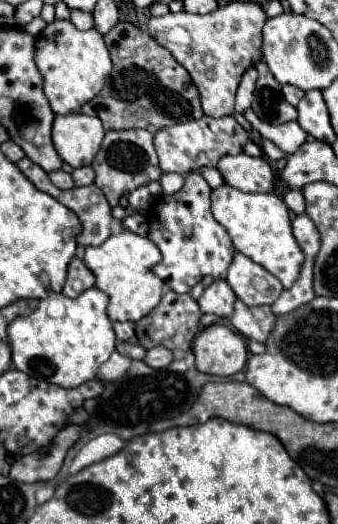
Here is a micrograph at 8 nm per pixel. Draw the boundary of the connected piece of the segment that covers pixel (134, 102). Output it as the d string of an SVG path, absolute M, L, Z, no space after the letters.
M118 22L104 36L104 42L110 50L114 68L100 96L86 102L82 108L84 114L98 116L104 122L104 130L144 128L154 134L164 126L198 120L204 116L200 96L190 74L148 32L128 22Z

